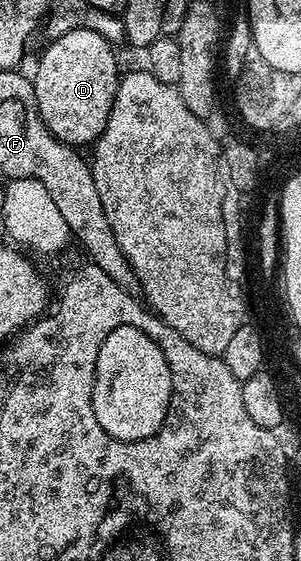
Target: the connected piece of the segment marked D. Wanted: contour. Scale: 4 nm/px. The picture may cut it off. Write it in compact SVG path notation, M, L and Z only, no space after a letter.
M71 30L71 34L63 34L63 38L50 40L44 46L45 53L37 64L37 73L32 73L31 76L39 114L47 130L51 130L51 134L63 143L74 146L92 145L107 126L107 118L111 114L111 106L117 93L119 71L117 72L117 56L113 53L116 52L114 45L99 38L99 34L92 30Z

